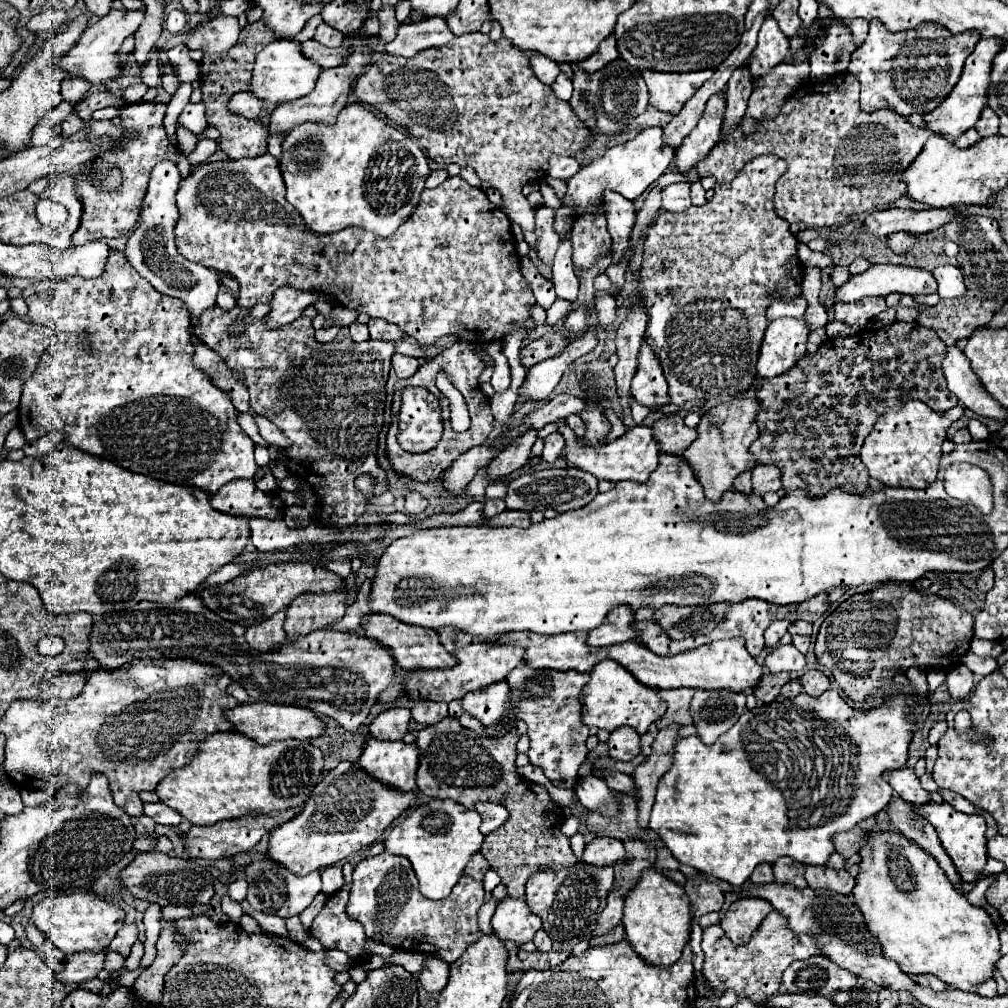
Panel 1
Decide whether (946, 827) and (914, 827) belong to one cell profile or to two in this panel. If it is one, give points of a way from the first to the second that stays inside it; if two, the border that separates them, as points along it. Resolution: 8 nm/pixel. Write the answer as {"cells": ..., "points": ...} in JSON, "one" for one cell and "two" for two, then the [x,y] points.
{"cells":"two","points":[[914,807],[915,812],[919,813],[920,817],[923,817],[935,828],[943,848],[947,851],[955,866]]}

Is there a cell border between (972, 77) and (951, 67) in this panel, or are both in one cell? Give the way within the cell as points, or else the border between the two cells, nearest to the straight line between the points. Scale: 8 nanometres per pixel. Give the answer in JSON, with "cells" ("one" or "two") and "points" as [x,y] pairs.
{"cells":"two","points":[[923,115],[929,114],[937,106],[942,105],[943,100],[947,98],[951,90],[955,89],[963,73],[965,60],[973,52],[980,38]]}

